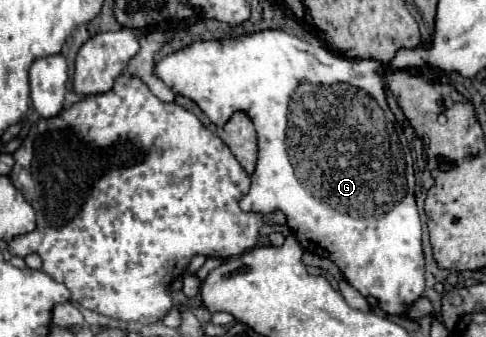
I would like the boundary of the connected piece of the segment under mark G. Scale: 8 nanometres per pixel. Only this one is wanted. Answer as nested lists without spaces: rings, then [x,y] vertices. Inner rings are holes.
[[[259,31],[253,35],[243,35],[243,37],[229,37],[229,39],[211,39],[211,41],[195,41],[185,49],[179,49],[161,61],[155,63],[155,75],[175,93],[189,97],[199,105],[199,109],[215,123],[217,127],[223,127],[227,119],[235,111],[245,111],[255,127],[257,127],[258,159],[255,170],[251,175],[251,189],[249,193],[241,199],[241,209],[243,211],[257,211],[257,213],[273,213],[275,209],[281,209],[287,217],[287,225],[297,237],[297,241],[303,245],[305,251],[311,251],[315,255],[321,255],[325,259],[331,259],[341,273],[345,275],[347,283],[355,287],[363,297],[375,297],[379,301],[379,307],[391,315],[405,315],[405,309],[415,303],[415,299],[421,297],[425,289],[425,255],[421,247],[421,219],[417,213],[415,197],[415,170],[413,158],[407,139],[403,135],[403,129],[395,123],[393,113],[387,107],[385,101],[385,81],[383,81],[383,67],[377,61],[361,61],[361,59],[345,59],[333,55],[325,45],[311,45],[295,35],[289,35],[285,31]],[[337,83],[347,83],[351,87],[357,87],[361,91],[353,89],[337,89]]]

